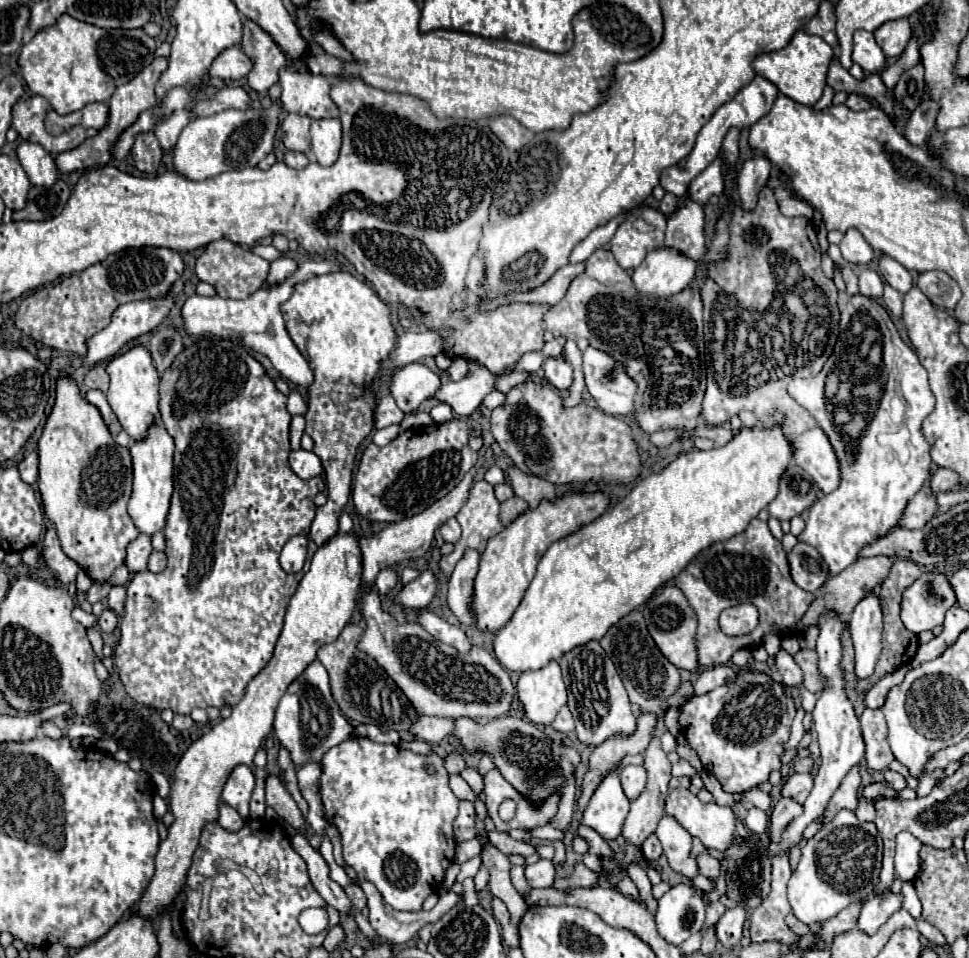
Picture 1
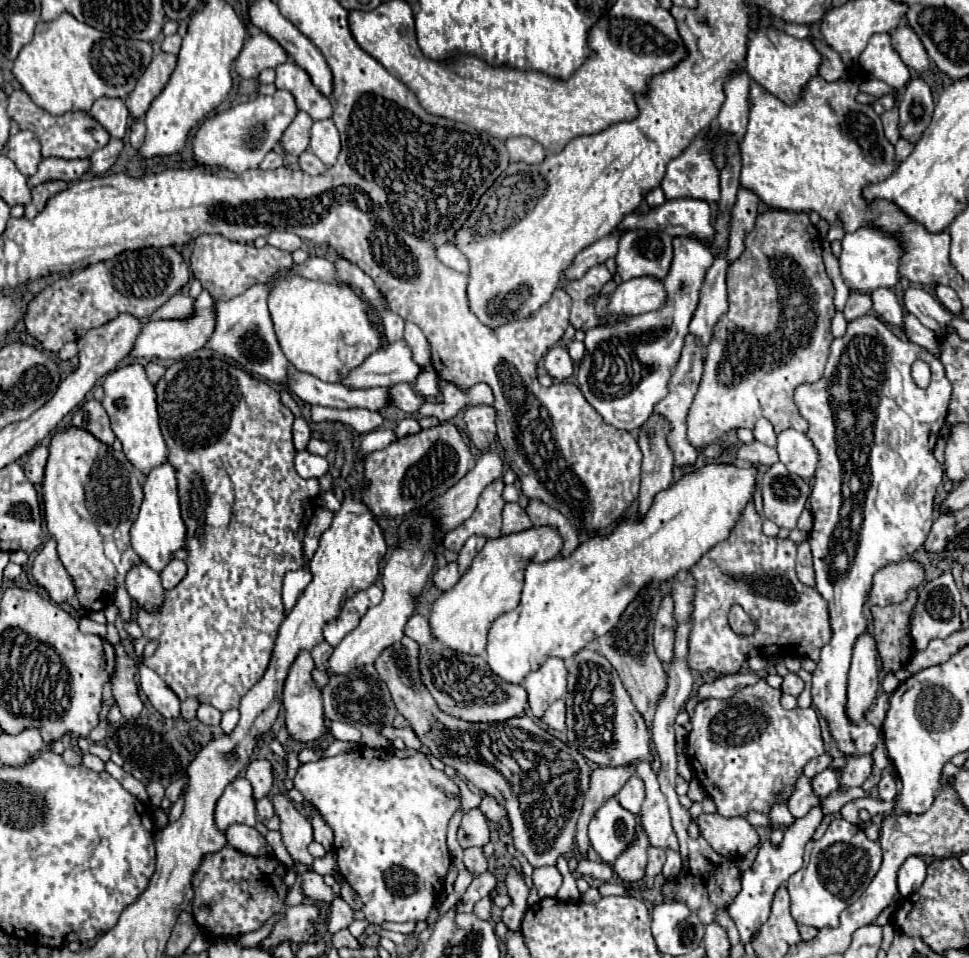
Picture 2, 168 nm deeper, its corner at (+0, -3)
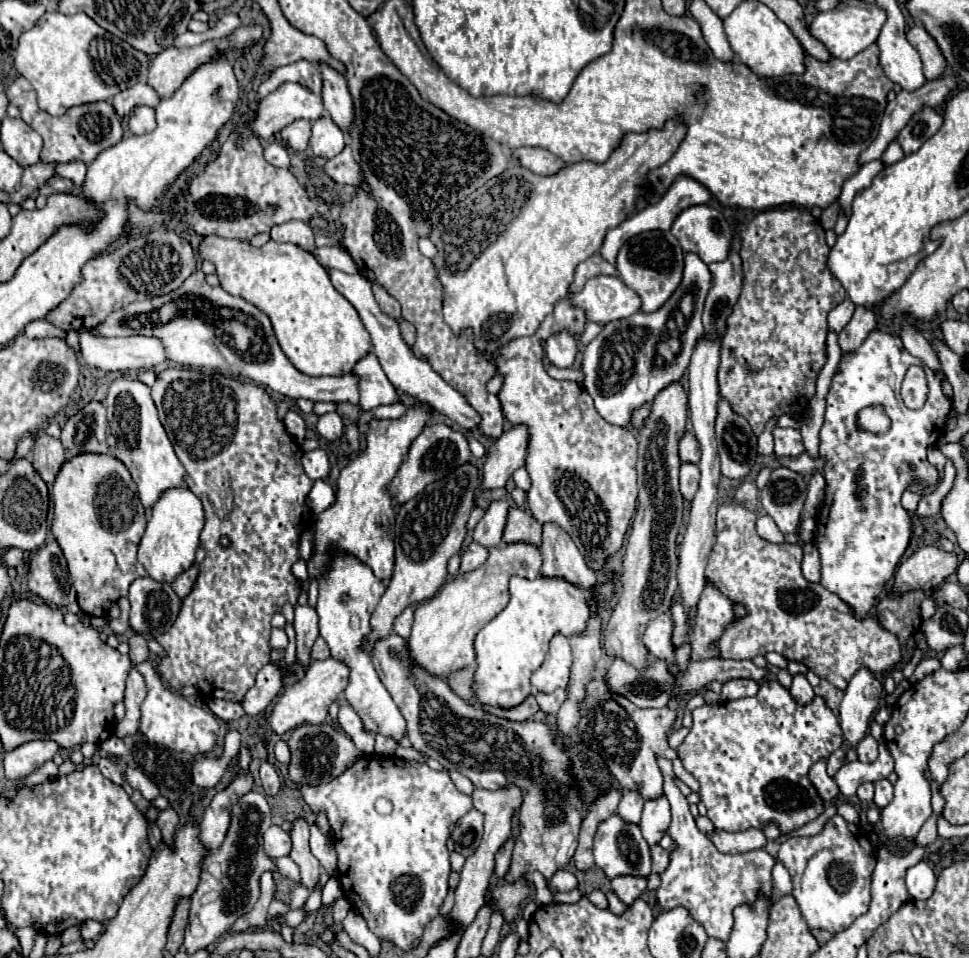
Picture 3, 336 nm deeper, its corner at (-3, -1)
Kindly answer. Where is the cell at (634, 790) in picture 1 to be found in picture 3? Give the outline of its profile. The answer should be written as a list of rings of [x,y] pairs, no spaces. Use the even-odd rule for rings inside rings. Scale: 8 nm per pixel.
[[[624,790],[620,806],[618,806],[618,814],[626,820],[626,822],[640,822],[640,814],[642,814],[642,806],[644,806],[644,798],[638,790]]]

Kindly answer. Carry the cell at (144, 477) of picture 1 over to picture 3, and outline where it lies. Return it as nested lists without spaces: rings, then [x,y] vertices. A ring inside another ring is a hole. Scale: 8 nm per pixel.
[[[186,486],[164,490],[150,510],[148,526],[138,548],[138,562],[146,568],[150,578],[158,582],[172,582],[172,578],[180,574],[180,570],[186,570],[194,564],[194,554],[198,550],[203,528],[202,504]]]

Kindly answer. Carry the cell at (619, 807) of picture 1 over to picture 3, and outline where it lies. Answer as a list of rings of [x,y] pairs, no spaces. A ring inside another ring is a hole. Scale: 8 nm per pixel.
[[[612,814],[604,822],[598,824],[594,836],[594,860],[596,866],[604,870],[608,878],[616,878],[620,874],[634,874],[634,876],[648,876],[650,874],[650,848],[644,840],[638,824],[626,822],[618,814]]]

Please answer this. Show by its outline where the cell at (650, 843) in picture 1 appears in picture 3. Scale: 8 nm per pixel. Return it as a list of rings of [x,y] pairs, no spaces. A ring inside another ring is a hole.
[[[658,844],[652,846],[650,850],[652,850],[652,872],[662,874],[670,864],[670,854],[664,848],[660,848]]]

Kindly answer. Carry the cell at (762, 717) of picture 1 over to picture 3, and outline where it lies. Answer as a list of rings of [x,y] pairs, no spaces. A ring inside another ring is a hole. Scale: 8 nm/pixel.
[[[762,680],[762,682],[760,682],[760,690],[758,690],[756,696],[746,696],[746,698],[740,698],[740,700],[732,700],[732,702],[718,702],[718,704],[712,704],[712,706],[710,706],[710,704],[704,704],[702,708],[696,708],[696,710],[692,712],[692,716],[694,716],[694,724],[692,724],[688,736],[684,738],[684,742],[678,746],[678,756],[682,758],[684,768],[700,782],[700,798],[702,798],[702,802],[706,804],[706,808],[708,808],[708,818],[712,820],[712,824],[714,824],[716,828],[726,830],[726,832],[740,832],[740,830],[746,830],[746,828],[750,828],[750,826],[752,826],[752,828],[764,828],[766,822],[774,820],[774,822],[780,824],[780,832],[788,832],[788,830],[794,830],[794,828],[806,824],[806,822],[810,822],[810,820],[814,820],[814,818],[818,818],[818,816],[822,814],[824,802],[822,802],[820,796],[816,794],[814,786],[808,782],[808,770],[810,770],[810,766],[812,766],[814,762],[826,758],[832,750],[840,748],[840,744],[842,744],[842,730],[840,730],[838,718],[836,718],[836,716],[832,714],[832,710],[826,706],[824,698],[814,696],[814,700],[812,700],[810,704],[798,704],[798,702],[790,696],[790,692],[788,692],[784,686],[780,686],[780,682],[776,682],[776,680]]]

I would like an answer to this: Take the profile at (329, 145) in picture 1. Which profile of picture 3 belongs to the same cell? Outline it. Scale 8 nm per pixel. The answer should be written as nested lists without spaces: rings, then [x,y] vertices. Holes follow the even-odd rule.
[[[328,114],[314,122],[310,138],[310,150],[314,156],[334,158],[344,150],[344,146],[344,132],[334,124],[334,120]]]

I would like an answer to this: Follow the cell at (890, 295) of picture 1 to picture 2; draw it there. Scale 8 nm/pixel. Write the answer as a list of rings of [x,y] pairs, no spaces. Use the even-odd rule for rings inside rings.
[[[905,314],[905,334],[911,342],[933,352],[933,356],[937,356],[937,358],[941,356],[939,354],[939,336],[933,330],[925,328],[913,314]]]

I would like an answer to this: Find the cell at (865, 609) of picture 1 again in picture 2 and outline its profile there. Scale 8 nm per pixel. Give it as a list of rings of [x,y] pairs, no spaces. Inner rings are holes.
[[[865,632],[853,650],[851,668],[847,676],[847,704],[845,712],[853,724],[865,720],[865,712],[871,708],[879,692],[879,668],[877,646],[873,634]]]

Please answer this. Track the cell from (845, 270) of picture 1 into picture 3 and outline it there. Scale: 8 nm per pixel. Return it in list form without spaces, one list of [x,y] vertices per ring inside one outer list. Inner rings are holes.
[[[856,306],[852,320],[838,334],[842,352],[844,350],[854,350],[856,346],[860,346],[860,342],[864,342],[868,332],[874,330],[874,328],[876,328],[876,314],[874,314],[874,310],[868,308],[868,306]]]

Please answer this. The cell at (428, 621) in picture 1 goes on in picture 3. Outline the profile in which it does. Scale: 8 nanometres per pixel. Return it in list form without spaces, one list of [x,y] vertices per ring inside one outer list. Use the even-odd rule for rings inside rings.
[[[406,608],[394,622],[394,632],[400,634],[402,638],[408,638],[410,636],[410,630],[412,630],[412,624],[414,624],[414,608]]]

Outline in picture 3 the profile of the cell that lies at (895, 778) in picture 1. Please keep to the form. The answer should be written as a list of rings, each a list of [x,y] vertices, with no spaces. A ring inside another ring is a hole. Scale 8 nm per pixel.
[[[884,778],[884,780],[878,780],[876,782],[876,794],[874,794],[874,804],[878,806],[878,808],[884,808],[884,806],[888,806],[888,802],[892,800],[892,784],[890,784],[890,780],[888,778]]]

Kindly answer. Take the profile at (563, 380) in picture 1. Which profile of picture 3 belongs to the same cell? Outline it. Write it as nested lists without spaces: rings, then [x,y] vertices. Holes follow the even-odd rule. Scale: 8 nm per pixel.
[[[558,332],[544,342],[544,352],[554,366],[572,368],[578,354],[578,346],[574,336],[570,336],[568,332]]]

